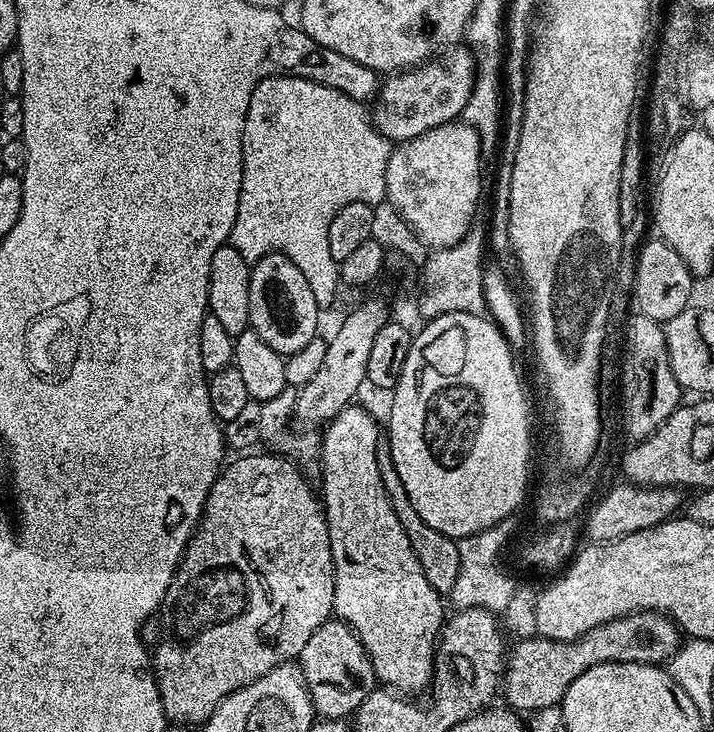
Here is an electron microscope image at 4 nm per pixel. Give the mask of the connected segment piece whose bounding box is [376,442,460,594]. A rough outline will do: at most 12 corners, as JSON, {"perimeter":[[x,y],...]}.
{"perimeter":[[388,443],[376,453],[390,506],[436,592],[459,574],[459,543],[426,526],[394,470]]}

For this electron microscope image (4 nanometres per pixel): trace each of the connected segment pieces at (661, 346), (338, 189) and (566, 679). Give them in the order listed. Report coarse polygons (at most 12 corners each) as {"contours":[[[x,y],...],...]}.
{"contours":[[[663,325],[624,332],[622,414],[630,440],[681,405]],[[287,74],[250,94],[230,242],[322,310],[330,222],[385,199],[365,105]],[[662,612],[575,642],[517,639],[502,688],[520,714],[557,707],[606,662],[660,666],[682,645]]]}

